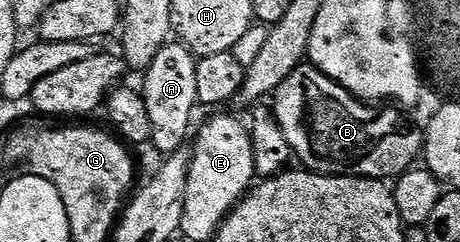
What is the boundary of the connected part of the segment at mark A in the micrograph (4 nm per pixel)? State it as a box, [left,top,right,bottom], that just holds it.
[142,41,198,156]

